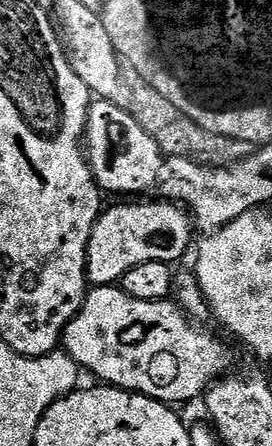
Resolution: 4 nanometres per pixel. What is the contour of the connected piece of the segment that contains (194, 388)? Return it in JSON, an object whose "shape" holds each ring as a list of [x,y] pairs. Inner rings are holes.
{"shape":[[[115,284],[97,285],[89,288],[82,307],[74,315],[71,323],[64,328],[62,349],[72,356],[74,363],[85,374],[93,373],[97,382],[108,387],[128,389],[132,393],[144,393],[155,401],[177,403],[192,401],[208,392],[213,381],[219,381],[229,372],[228,349],[216,337],[195,329],[187,313],[169,299],[167,301],[147,301],[130,299]]]}

